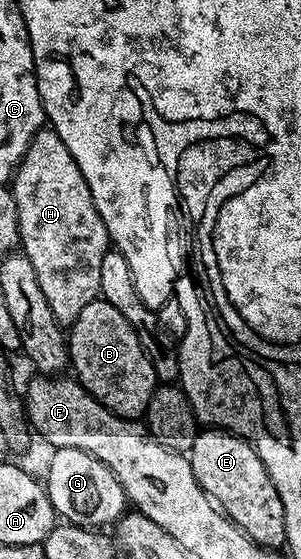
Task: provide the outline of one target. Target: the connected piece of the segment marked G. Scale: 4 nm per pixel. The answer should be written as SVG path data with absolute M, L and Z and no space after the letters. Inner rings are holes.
M57 448L50 458L44 485L59 519L87 528L110 528L127 513L128 503L120 480L108 468L100 464L96 456L80 452L80 448ZM107 526L107 527L106 527Z

